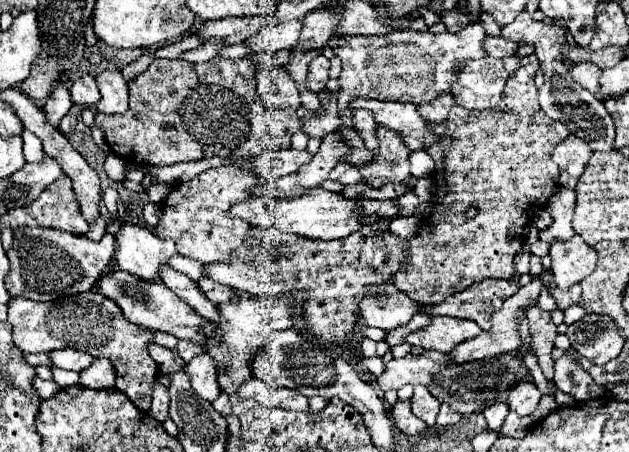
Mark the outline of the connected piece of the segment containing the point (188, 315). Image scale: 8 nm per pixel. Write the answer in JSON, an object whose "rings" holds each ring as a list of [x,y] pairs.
{"rings":[[[111,262],[107,264],[109,272],[105,272],[99,280],[97,280],[97,288],[101,290],[101,294],[105,294],[107,298],[111,298],[125,314],[125,318],[131,324],[149,328],[149,330],[159,330],[159,332],[167,332],[173,334],[177,338],[183,340],[191,340],[199,346],[207,344],[207,338],[201,330],[201,326],[205,324],[205,318],[201,318],[195,310],[191,310],[189,306],[185,306],[185,302],[181,302],[163,282],[155,282],[155,280],[141,280],[135,274],[129,274],[125,270],[115,268]]]}

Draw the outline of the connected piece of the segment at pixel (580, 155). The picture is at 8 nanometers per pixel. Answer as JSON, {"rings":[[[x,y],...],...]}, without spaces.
{"rings":[[[569,134],[563,142],[559,142],[553,150],[553,162],[559,166],[559,182],[563,188],[575,188],[579,176],[583,174],[587,160],[593,150],[575,134]]]}

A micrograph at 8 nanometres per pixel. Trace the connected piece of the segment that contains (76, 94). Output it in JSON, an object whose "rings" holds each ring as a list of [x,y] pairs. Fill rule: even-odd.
{"rings":[[[83,76],[83,78],[75,80],[71,86],[71,100],[73,100],[73,104],[79,104],[79,106],[97,104],[101,100],[101,94],[99,94],[95,78]]]}

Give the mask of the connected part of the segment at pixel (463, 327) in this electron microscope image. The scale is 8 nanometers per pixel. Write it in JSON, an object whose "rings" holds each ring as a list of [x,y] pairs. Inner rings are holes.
{"rings":[[[433,316],[425,328],[411,332],[405,338],[405,342],[423,346],[425,350],[437,350],[437,352],[449,354],[457,344],[477,336],[479,332],[481,328],[471,320],[461,320],[451,316]]]}

